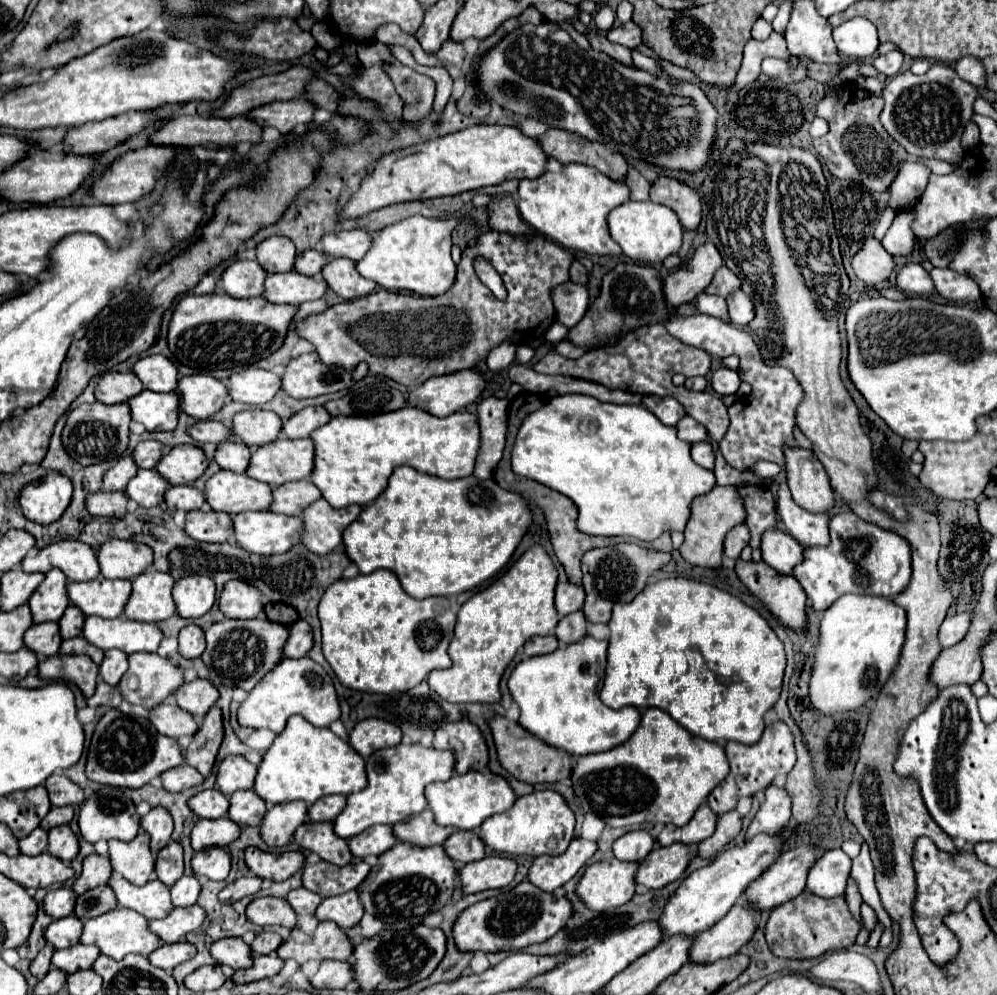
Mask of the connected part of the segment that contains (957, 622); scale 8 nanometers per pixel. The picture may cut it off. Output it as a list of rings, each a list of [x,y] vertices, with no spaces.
[[[955,614],[951,618],[945,618],[945,622],[939,628],[941,648],[949,648],[949,646],[955,646],[957,642],[961,642],[963,636],[967,634],[969,626],[971,626],[969,614]]]

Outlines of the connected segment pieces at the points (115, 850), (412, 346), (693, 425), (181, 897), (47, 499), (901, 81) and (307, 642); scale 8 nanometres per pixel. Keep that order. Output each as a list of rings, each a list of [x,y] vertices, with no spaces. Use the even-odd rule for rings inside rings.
[[[141,828],[135,840],[109,840],[111,866],[129,882],[143,886],[155,872],[155,856],[149,848],[149,834]]]
[[[479,230],[479,238],[475,246],[467,246],[463,250],[463,258],[459,262],[459,278],[455,284],[441,296],[413,296],[399,294],[389,290],[379,290],[369,296],[341,302],[331,306],[329,310],[309,316],[307,320],[297,324],[297,334],[309,340],[315,348],[323,364],[343,368],[345,372],[355,370],[359,362],[367,362],[373,374],[387,376],[403,386],[419,386],[433,376],[451,374],[457,370],[473,368],[477,362],[485,362],[489,350],[499,346],[501,342],[515,344],[531,344],[545,336],[549,326],[555,322],[555,306],[551,302],[551,290],[569,280],[569,266],[573,262],[573,254],[555,242],[543,236],[517,236],[495,230]],[[485,256],[491,260],[495,270],[501,274],[507,291],[507,300],[497,300],[487,286],[479,282],[473,272],[473,258]]]
[[[685,416],[679,424],[677,424],[677,430],[679,430],[679,438],[681,440],[685,440],[685,442],[691,442],[691,444],[695,444],[695,442],[711,442],[711,438],[707,438],[707,428],[703,426],[703,424],[699,424],[699,422],[695,422],[695,418],[691,418],[691,416]]]
[[[183,876],[181,880],[177,880],[171,888],[171,900],[173,900],[173,906],[191,906],[197,902],[199,898],[199,890],[201,890],[201,884],[195,876]]]
[[[49,472],[45,478],[31,482],[23,488],[19,504],[25,518],[39,524],[51,524],[61,518],[63,510],[67,510],[71,494],[73,482],[65,474]]]
[[[939,62],[923,76],[915,76],[909,70],[901,72],[885,86],[883,98],[885,108],[881,112],[881,124],[911,156],[939,158],[951,164],[961,160],[959,134],[963,134],[965,124],[971,120],[977,88],[961,80],[951,66]]]
[[[297,620],[291,624],[289,630],[289,640],[283,648],[283,654],[287,658],[303,658],[307,656],[307,652],[313,648],[313,632],[309,622],[305,620]]]

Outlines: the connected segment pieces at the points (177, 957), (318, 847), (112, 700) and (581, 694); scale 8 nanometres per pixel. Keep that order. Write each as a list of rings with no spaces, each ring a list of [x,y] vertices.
[[[181,940],[181,942],[173,942],[173,944],[163,944],[161,948],[157,948],[149,956],[149,962],[163,970],[173,970],[177,964],[191,960],[195,954],[197,954],[195,946],[191,946],[191,942],[187,942],[187,940]]]
[[[305,822],[295,832],[295,842],[321,856],[335,866],[347,866],[351,862],[351,850],[347,840],[333,832],[333,822]]]
[[[99,680],[95,694],[93,694],[91,698],[87,698],[87,704],[89,704],[91,708],[99,708],[99,706],[119,708],[121,700],[123,700],[123,698],[121,698],[121,692],[119,692],[117,686],[111,686],[111,684]]]
[[[585,636],[567,648],[519,662],[509,678],[509,690],[521,708],[521,726],[547,744],[567,750],[573,756],[605,752],[627,742],[641,722],[641,712],[635,710],[635,706],[611,710],[599,700],[597,670],[603,670],[605,656],[607,640]]]

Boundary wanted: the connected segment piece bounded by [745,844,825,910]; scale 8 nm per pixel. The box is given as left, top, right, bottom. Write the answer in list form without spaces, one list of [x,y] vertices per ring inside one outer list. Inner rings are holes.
[[[809,844],[809,846],[797,846],[793,850],[787,850],[783,852],[775,866],[771,866],[769,870],[765,870],[749,888],[747,888],[747,900],[757,904],[759,910],[769,910],[773,906],[779,906],[779,904],[785,904],[789,902],[791,898],[797,898],[803,890],[805,890],[805,878],[807,878],[807,872],[811,870],[811,866],[815,864],[815,860],[819,860],[819,856],[823,856],[823,848],[815,846],[815,844]]]

